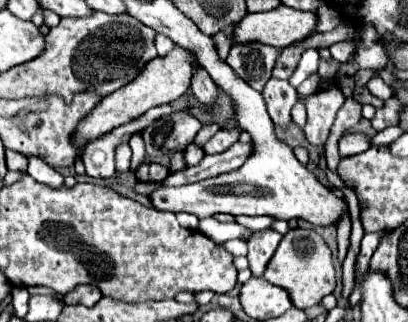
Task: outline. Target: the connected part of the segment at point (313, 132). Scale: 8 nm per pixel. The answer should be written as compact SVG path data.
M333 83L327 89L317 89L313 95L303 97L301 103L307 109L307 125L303 127L307 141L313 145L323 145L329 137L337 111L345 103L343 91L337 83Z

